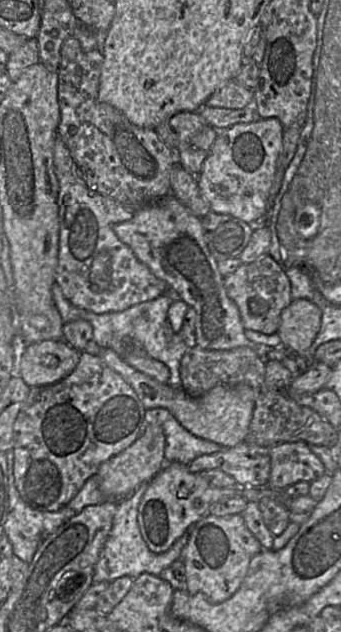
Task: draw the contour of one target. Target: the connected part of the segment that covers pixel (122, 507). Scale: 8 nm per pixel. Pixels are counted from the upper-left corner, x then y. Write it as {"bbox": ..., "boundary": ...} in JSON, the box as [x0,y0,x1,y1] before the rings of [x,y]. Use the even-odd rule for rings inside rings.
{"bbox":[93,484,190,591],"boundary":[[[143,484],[132,496],[118,502],[111,531],[95,566],[93,583],[111,582],[123,576],[131,577],[134,580],[141,574],[147,573],[169,582],[174,590],[187,591],[186,581],[177,580],[170,567],[173,562],[180,559],[182,549],[188,542],[190,529],[164,553],[156,554],[149,549],[138,524],[138,508],[148,484]]]}

